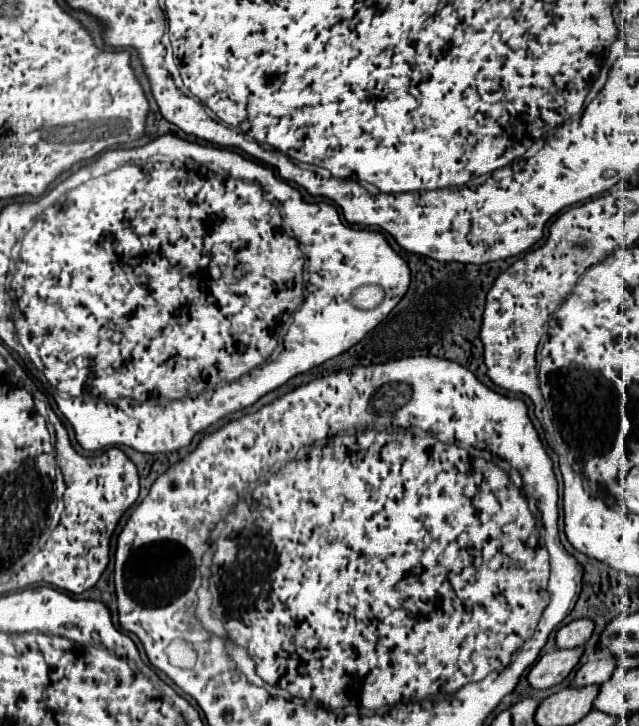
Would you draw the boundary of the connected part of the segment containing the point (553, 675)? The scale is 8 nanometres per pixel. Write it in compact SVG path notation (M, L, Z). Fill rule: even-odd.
M583 647L573 649L555 649L553 653L545 653L529 671L529 683L535 689L549 689L559 685L579 663L583 655Z

